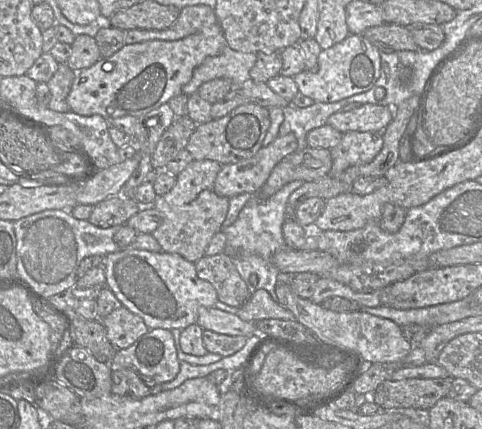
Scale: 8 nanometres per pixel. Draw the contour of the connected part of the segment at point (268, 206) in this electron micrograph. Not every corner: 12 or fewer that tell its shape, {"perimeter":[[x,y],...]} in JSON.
{"perimeter":[[290,182],[265,200],[253,196],[223,230],[224,252],[250,295],[275,302],[286,248],[282,229]]}

